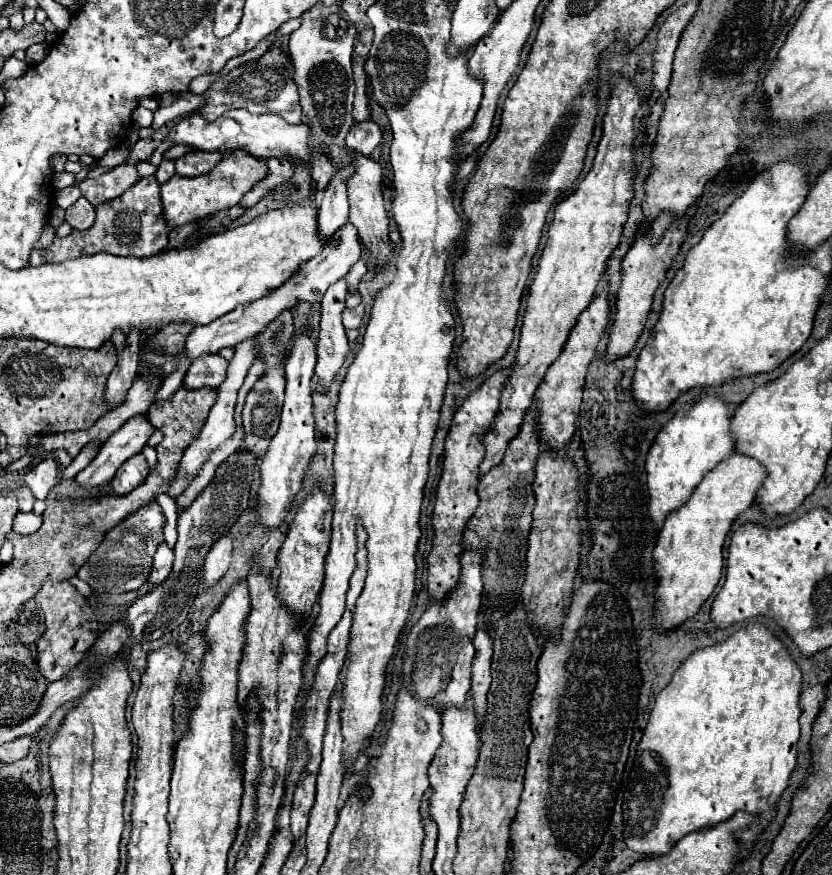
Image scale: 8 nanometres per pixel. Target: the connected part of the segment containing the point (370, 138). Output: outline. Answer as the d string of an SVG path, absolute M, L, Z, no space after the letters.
M368 120L368 122L362 122L362 124L354 124L350 128L350 134L346 138L346 146L350 150L364 154L364 156L370 156L372 150L382 142L382 136L384 136L382 128L376 122Z

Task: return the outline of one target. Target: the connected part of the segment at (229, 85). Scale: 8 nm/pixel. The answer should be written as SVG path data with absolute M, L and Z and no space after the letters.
M272 46L262 58L246 62L226 76L220 76L204 94L204 106L196 110L204 120L216 120L228 110L244 108L252 114L278 114L288 124L300 124L302 112L298 104L298 84L294 82L294 64L282 46Z

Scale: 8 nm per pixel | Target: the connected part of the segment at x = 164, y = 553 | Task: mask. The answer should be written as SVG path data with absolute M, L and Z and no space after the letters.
M162 544L162 548L158 548L158 552L154 556L154 568L148 578L150 586L160 586L166 582L166 578L170 576L170 570L172 570L172 560L174 560L174 550L170 550L168 544Z

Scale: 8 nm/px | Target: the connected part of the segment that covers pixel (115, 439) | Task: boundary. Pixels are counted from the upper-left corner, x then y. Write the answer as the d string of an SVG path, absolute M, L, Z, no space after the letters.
M132 416L120 430L116 430L100 448L98 456L76 476L76 482L82 488L108 484L116 470L134 454L138 454L148 438L152 436L154 426L146 416Z

